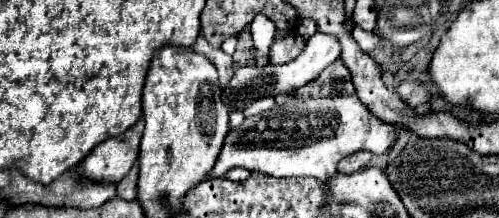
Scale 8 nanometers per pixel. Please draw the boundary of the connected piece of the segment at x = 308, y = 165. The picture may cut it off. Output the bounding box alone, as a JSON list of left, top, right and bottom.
[209,95,395,181]

